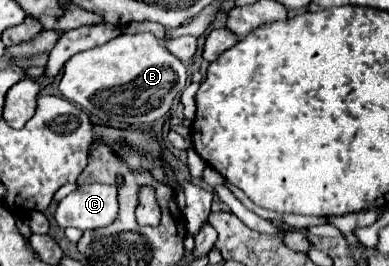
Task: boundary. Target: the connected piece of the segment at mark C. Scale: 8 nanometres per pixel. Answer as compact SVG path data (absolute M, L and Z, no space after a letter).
M83 184L63 198L55 212L61 230L73 226L79 230L95 230L107 226L117 216L117 188L107 184Z

